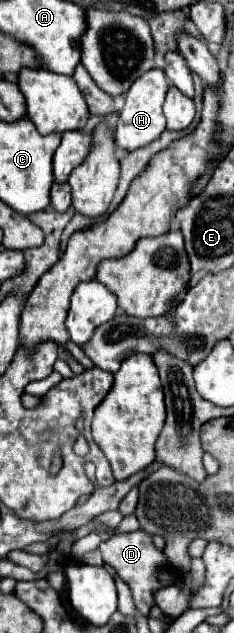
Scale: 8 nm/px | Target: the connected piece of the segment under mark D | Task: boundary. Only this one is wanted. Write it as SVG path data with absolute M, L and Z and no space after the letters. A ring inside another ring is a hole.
M133 531L133 533L113 535L111 539L107 539L107 541L103 541L99 545L99 551L103 555L103 561L107 565L111 565L119 573L119 577L129 585L129 589L133 593L133 599L135 599L135 605L139 607L139 611L143 615L147 615L149 607L155 603L153 601L153 591L163 585L159 581L159 573L165 569L165 563L167 563L163 551L157 551L153 547L151 535L145 533L145 531Z

